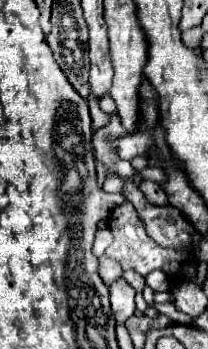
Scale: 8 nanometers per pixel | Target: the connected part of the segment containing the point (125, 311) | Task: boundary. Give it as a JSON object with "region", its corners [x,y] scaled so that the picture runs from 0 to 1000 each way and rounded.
{"region":[[[582,797],[524,819],[534,894],[563,928],[601,928],[611,911],[649,900],[649,831]]]}

